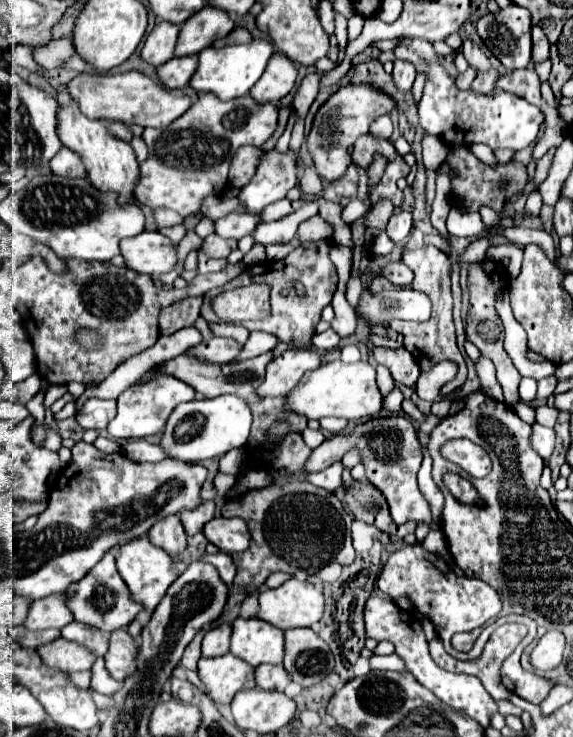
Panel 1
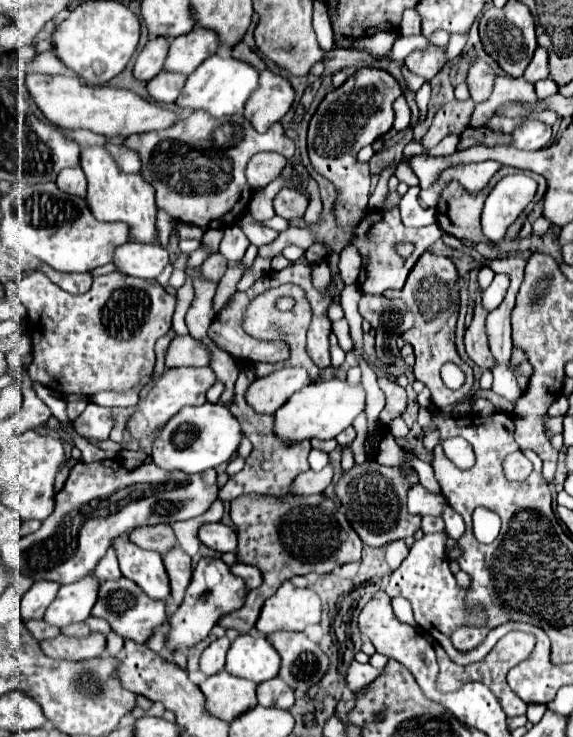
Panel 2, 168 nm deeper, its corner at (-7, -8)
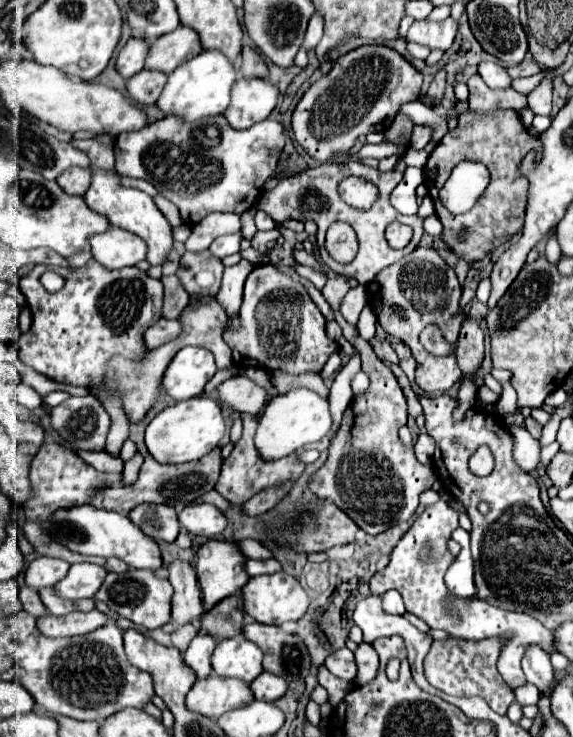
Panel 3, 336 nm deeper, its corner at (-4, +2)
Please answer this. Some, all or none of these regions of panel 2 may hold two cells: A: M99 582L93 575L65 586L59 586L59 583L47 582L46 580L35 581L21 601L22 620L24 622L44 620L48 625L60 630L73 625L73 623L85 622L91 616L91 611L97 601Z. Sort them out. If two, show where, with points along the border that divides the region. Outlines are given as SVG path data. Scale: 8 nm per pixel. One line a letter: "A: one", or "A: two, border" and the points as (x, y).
A: two, border (60, 586), (46, 607), (43, 619)

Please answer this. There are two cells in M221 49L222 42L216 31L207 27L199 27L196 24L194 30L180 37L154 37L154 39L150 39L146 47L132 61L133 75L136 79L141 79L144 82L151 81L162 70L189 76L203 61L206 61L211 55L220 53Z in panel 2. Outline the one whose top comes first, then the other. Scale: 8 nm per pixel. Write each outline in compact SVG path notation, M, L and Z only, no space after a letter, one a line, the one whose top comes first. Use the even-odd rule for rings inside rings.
M196 24L194 30L186 35L173 38L163 71L189 76L203 61L220 53L221 49L222 42L216 31Z
M154 37L148 41L146 47L132 61L133 75L136 79L147 82L161 73L171 41L173 41L171 37Z

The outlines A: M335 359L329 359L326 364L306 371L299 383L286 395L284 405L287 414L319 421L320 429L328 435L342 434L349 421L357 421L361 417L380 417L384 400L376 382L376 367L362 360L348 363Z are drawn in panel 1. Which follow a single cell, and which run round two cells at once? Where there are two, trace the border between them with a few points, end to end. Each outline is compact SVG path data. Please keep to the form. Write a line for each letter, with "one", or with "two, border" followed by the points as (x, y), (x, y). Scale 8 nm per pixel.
A: two, border (318, 420), (323, 416), (339, 416), (348, 421)

